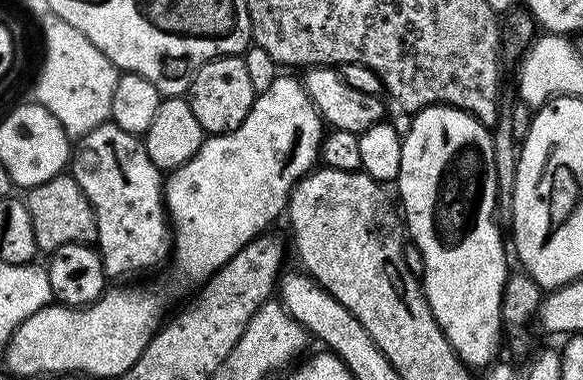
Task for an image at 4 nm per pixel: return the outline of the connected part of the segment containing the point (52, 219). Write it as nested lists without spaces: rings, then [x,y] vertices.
[[[60,173],[54,179],[30,188],[26,195],[25,206],[33,221],[33,233],[40,252],[50,253],[56,251],[61,245],[70,243],[86,243],[88,245],[95,243],[97,237],[95,214],[85,193],[70,174]]]

